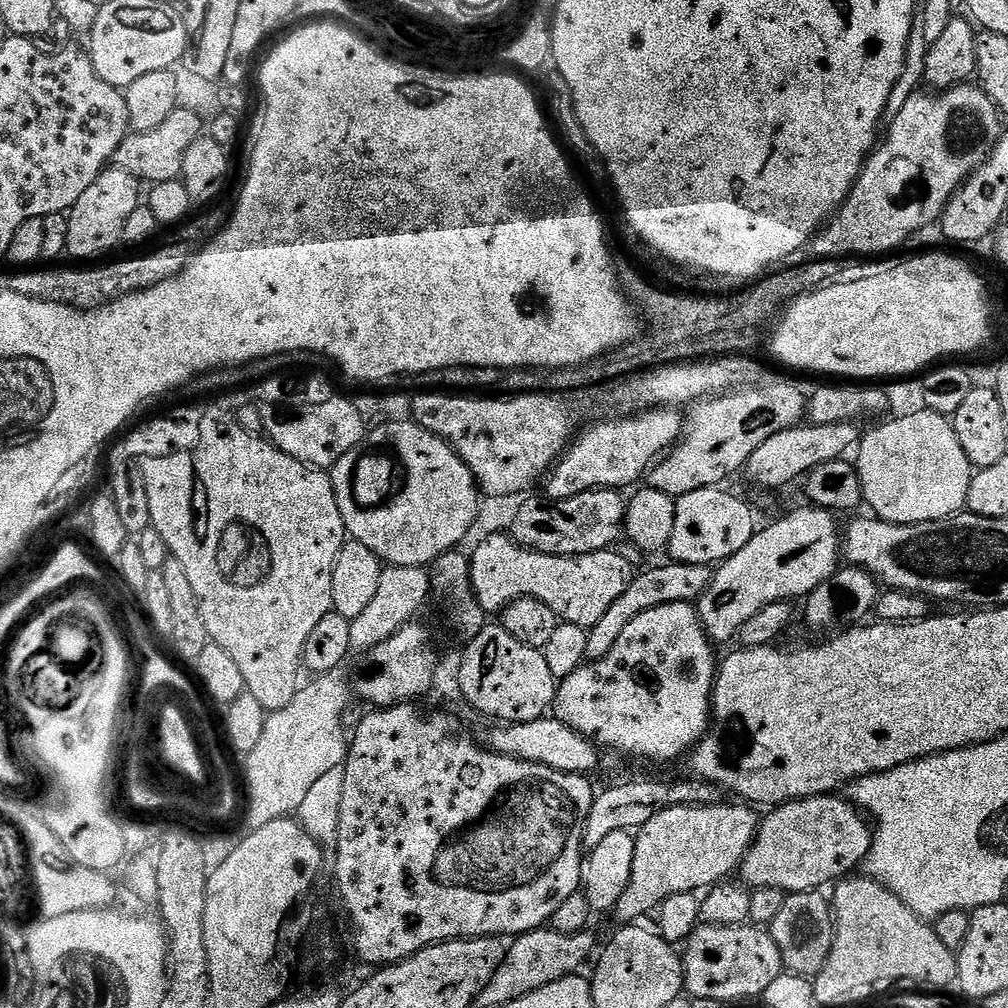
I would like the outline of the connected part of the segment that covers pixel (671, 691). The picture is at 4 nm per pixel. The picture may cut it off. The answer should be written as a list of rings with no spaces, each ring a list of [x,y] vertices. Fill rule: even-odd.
[[[671,604],[670,606],[658,606],[654,610],[646,610],[618,634],[618,642],[614,642],[614,648],[606,654],[606,658],[585,662],[570,678],[559,681],[556,689],[556,703],[554,705],[555,719],[562,721],[570,730],[582,734],[587,740],[597,746],[605,744],[632,760],[649,760],[652,764],[668,764],[676,760],[680,755],[691,753],[692,749],[700,743],[703,736],[708,734],[710,721],[712,720],[712,688],[716,685],[716,674],[718,671],[718,656],[712,653],[713,641],[709,640],[704,627],[700,625],[700,613],[690,604]]]

